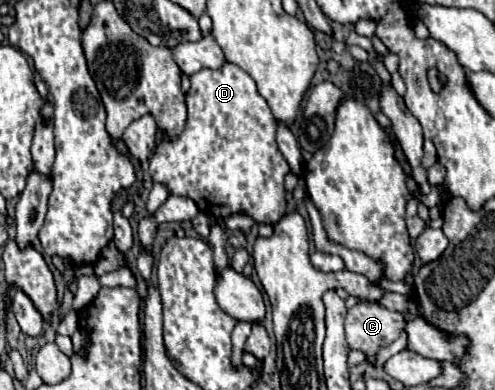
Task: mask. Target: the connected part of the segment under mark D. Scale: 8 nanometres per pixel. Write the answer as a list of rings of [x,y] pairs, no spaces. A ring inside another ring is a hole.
[[[225,63],[219,69],[201,69],[191,75],[191,87],[185,95],[185,103],[185,129],[175,139],[163,139],[150,159],[149,172],[153,181],[167,185],[171,195],[191,197],[199,211],[209,217],[225,219],[235,213],[245,213],[257,223],[275,225],[287,211],[283,179],[291,169],[273,139],[275,117],[267,101],[257,93],[255,81],[233,63]]]

